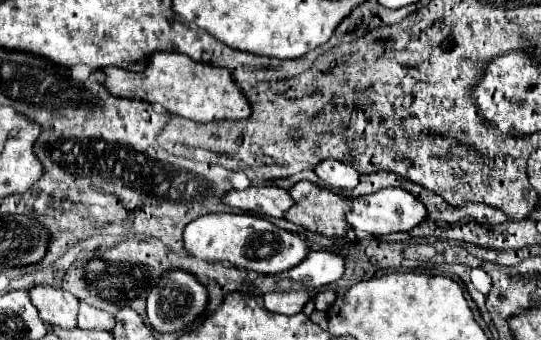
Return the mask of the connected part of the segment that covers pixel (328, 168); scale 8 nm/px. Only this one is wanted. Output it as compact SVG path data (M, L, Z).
M325 159L325 163L319 163L315 173L333 189L355 189L359 183L359 173L353 171L353 167L347 163L335 159Z

